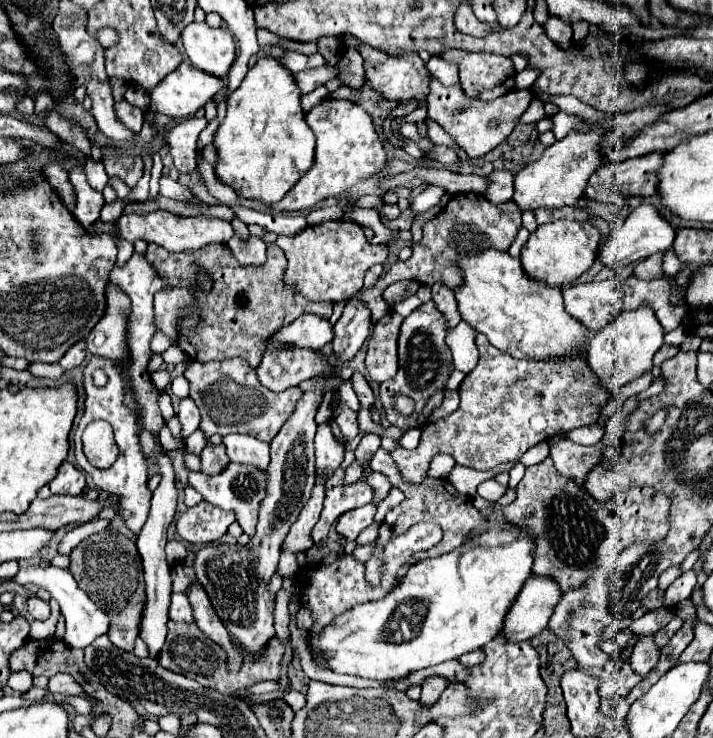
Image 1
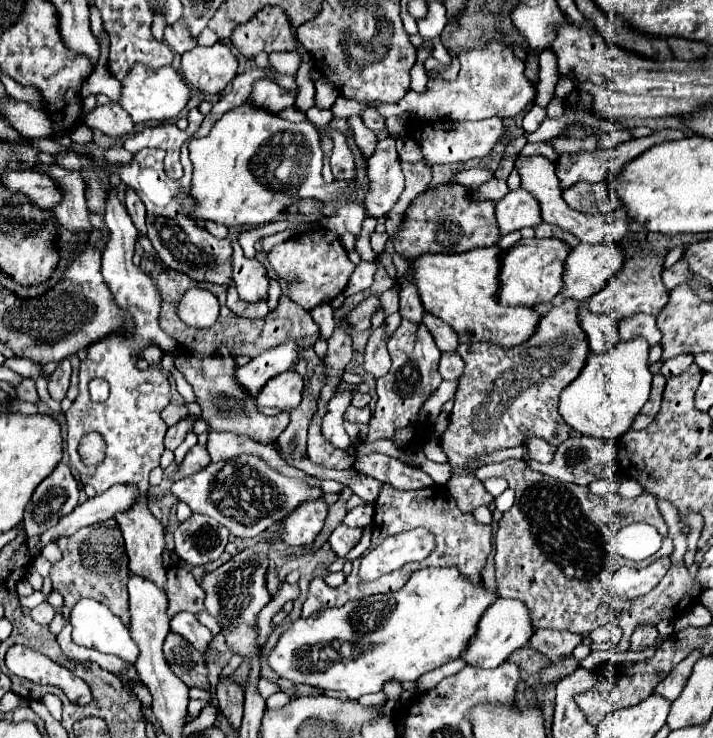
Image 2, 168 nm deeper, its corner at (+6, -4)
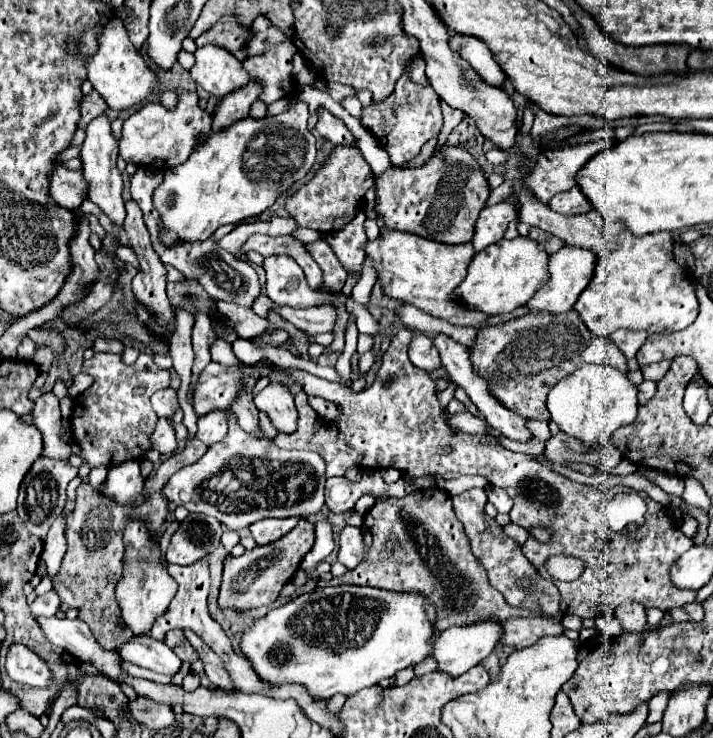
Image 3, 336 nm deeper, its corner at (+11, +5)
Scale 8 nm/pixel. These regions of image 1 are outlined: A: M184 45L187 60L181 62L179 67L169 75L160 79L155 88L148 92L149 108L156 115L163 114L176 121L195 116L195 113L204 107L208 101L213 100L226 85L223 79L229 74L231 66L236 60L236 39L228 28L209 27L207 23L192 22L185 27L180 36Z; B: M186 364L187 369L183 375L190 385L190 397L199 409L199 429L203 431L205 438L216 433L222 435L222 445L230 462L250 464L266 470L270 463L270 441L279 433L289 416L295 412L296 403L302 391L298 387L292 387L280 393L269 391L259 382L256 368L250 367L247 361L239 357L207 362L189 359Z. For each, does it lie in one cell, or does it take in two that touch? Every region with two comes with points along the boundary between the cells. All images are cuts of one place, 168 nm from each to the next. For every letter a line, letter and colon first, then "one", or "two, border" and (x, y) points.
A: two, border (186, 60), (197, 69), (204, 70), (209, 74), (215, 74), (222, 79)
B: two, border (223, 436), (229, 433), (246, 433), (269, 444)

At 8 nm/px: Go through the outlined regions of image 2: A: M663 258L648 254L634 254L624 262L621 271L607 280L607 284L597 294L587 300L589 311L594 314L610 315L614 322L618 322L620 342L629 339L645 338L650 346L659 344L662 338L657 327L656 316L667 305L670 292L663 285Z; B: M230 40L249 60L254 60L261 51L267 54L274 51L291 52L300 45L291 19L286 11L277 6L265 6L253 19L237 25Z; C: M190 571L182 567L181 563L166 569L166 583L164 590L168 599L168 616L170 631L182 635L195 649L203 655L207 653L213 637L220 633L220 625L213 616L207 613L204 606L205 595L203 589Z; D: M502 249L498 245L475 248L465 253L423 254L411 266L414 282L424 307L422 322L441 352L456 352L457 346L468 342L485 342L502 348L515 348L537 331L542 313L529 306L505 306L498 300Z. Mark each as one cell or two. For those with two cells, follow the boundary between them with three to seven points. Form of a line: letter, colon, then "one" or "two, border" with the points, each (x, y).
A: two, border (655, 316), (649, 313), (637, 312), (617, 321)
B: one
C: two, border (170, 618), (180, 610), (191, 612), (209, 629), (213, 636)
D: two, border (424, 311), (427, 310), (444, 321), (454, 331), (460, 343)

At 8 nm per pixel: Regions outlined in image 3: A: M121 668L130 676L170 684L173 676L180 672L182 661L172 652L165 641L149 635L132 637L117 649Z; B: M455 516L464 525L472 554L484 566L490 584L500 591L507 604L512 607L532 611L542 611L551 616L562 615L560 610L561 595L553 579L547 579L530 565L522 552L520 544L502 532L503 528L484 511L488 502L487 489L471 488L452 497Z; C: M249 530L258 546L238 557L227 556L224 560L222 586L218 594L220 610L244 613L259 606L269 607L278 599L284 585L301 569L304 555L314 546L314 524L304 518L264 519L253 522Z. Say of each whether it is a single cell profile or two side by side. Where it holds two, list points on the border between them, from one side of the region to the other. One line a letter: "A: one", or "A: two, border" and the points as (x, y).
A: two, border (121, 660), (132, 661), (135, 664), (172, 677)
B: one
C: two, border (297, 519), (295, 525), (287, 533), (273, 541), (258, 545)

